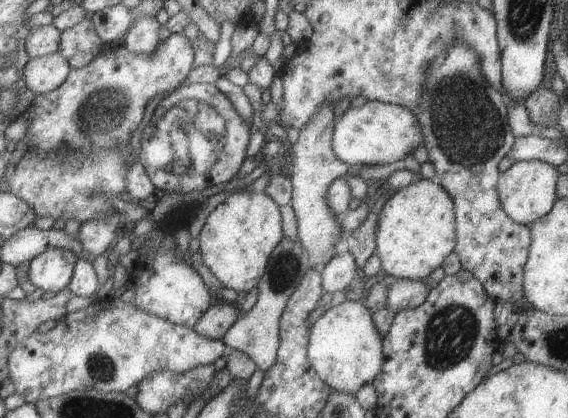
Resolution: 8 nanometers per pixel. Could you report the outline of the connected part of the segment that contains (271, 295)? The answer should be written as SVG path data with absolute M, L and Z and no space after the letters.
M282 238L270 254L264 274L258 282L258 298L254 306L243 313L221 337L226 349L235 349L248 356L257 370L266 373L276 361L279 346L279 319L287 299L297 288L297 284L308 273L312 266L308 262L308 254L300 246L298 240L290 241Z

